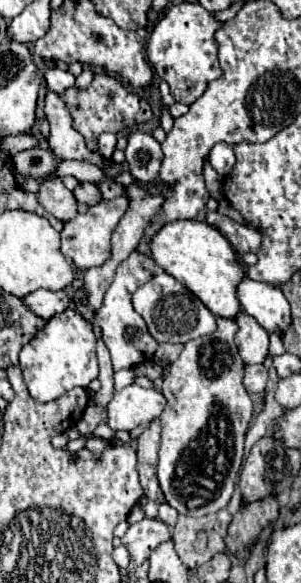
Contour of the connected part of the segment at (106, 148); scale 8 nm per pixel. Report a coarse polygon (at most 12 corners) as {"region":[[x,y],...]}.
{"region":[[101,133],[97,151],[105,159],[111,159],[115,151],[113,133]]}

